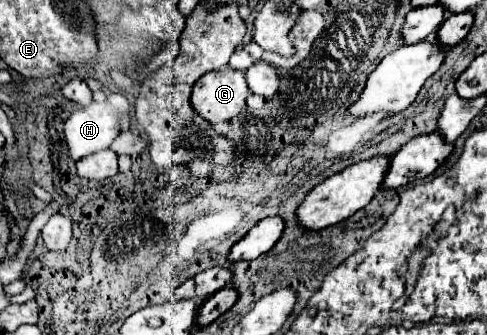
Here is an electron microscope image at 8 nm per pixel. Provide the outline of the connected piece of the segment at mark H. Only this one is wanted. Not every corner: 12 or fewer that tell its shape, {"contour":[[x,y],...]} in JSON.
{"contour":[[124,94],[72,112],[64,122],[68,158],[78,162],[120,134]]}

